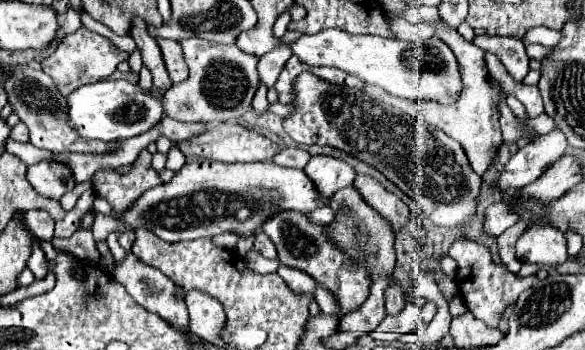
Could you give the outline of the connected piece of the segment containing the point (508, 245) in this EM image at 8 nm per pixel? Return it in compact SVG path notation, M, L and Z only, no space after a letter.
M518 221L514 227L510 227L510 229L506 229L500 237L498 237L498 253L500 253L500 261L508 267L508 271L514 271L514 273L518 273L518 269L520 269L520 261L516 259L516 255L514 255L514 243L516 243L516 239L526 231L530 227L530 221Z

